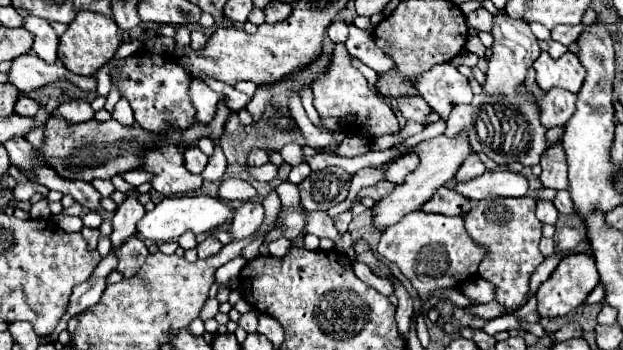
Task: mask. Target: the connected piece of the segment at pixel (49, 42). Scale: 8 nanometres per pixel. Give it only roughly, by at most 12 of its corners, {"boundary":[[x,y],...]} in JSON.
{"boundary":[[26,16],[34,36],[32,52],[44,62],[58,60],[58,34],[44,18]]}

